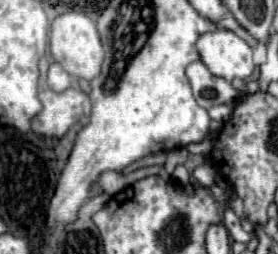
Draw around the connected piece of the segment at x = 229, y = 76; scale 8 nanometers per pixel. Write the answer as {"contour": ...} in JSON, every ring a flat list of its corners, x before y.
{"contour":[[216,29,206,33,198,41,202,63,226,81,248,79,256,65,252,61,252,47,228,29]]}

